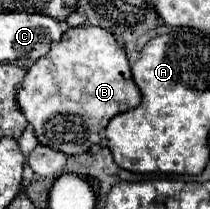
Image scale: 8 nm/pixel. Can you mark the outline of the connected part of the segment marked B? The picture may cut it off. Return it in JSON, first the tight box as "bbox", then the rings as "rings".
{"bbox":[16,26,142,156],"rings":[[[78,26],[78,28],[68,28],[62,40],[58,44],[52,44],[50,52],[34,62],[34,66],[24,76],[22,88],[18,88],[16,98],[22,114],[34,126],[40,144],[72,156],[88,152],[90,146],[98,144],[102,140],[102,132],[110,122],[110,118],[114,118],[120,112],[136,108],[142,96],[132,80],[126,52],[116,44],[116,38],[100,28]]]}

